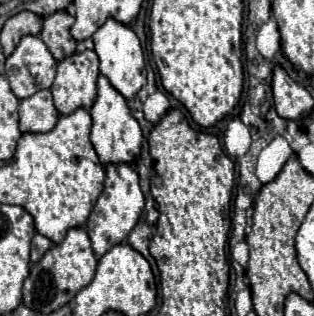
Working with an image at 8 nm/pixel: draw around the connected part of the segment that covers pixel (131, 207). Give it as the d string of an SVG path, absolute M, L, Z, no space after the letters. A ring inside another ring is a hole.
M124 163L108 165L104 191L100 193L100 197L88 217L88 223L86 223L86 231L92 241L94 253L100 257L102 253L108 253L114 245L122 243L126 239L126 235L134 229L134 225L140 221L142 209L144 209L144 195L138 185L138 173L130 165L124 165Z

